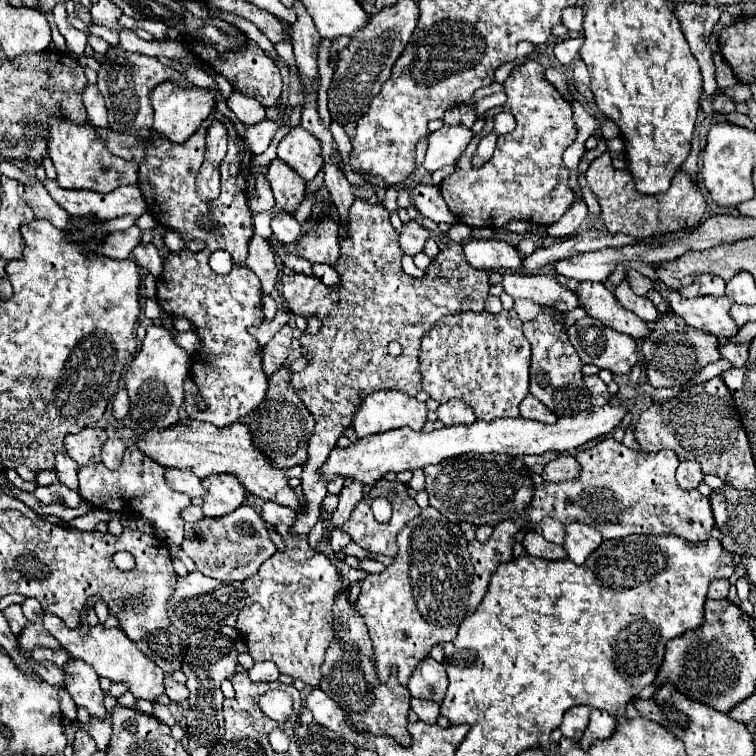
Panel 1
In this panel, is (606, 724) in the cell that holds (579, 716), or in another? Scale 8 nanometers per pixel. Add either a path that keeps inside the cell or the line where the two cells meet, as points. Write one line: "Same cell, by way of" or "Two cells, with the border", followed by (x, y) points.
Two cells, with the border (580, 743), (580, 739), (583, 737), (583, 734), (585, 733), (585, 730), (587, 729), (590, 720), (591, 709)

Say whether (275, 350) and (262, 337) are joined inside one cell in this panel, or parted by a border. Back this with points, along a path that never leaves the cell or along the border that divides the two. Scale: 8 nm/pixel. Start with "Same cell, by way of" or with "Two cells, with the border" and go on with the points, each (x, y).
Two cells, with the border (262, 347), (265, 347), (267, 345), (267, 342), (271, 341), (271, 338), (273, 338), (273, 336), (280, 330), (281, 326), (291, 323)

